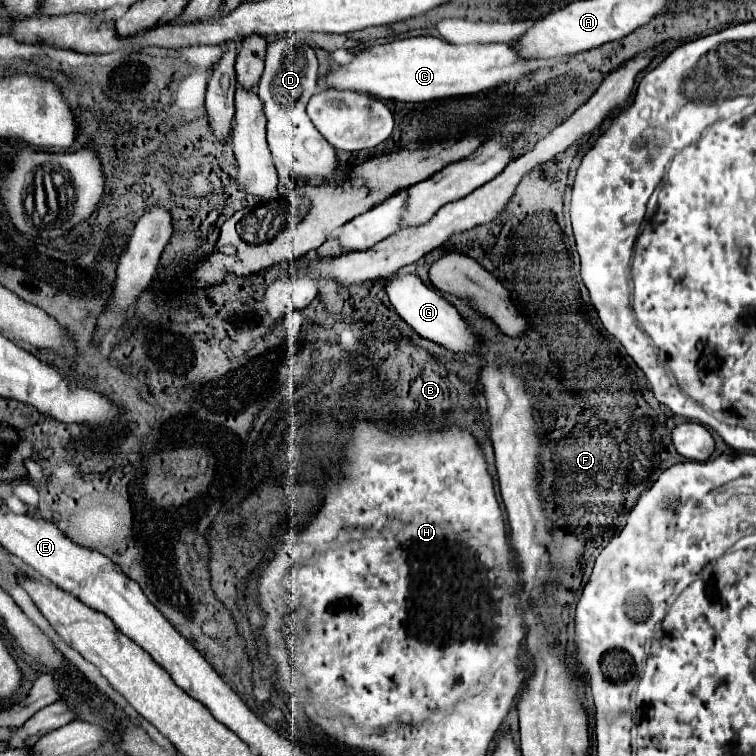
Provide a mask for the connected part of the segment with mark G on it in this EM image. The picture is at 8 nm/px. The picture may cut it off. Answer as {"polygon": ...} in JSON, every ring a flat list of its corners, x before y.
{"polygon":[[396,272,394,276,384,280,384,290,392,302,392,306,396,308,396,312,422,336,428,338,436,344,442,344,444,348,452,350,452,352,472,352,478,350,476,344,476,336,472,334,472,330,468,328,468,324,464,322,464,318,458,314,458,310,436,290,430,288,428,284,424,284,416,274,404,274,404,272]]}

